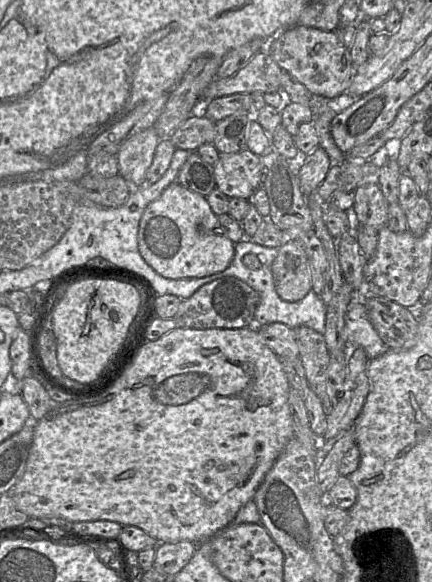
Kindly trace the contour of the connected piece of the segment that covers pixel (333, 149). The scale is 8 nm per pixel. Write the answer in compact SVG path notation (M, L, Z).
M347 92L334 98L315 94L311 96L308 104L312 113L311 121L315 126L319 145L326 151L332 164L345 160L345 154L337 147L331 135L331 121L336 114L349 107L359 98Z

